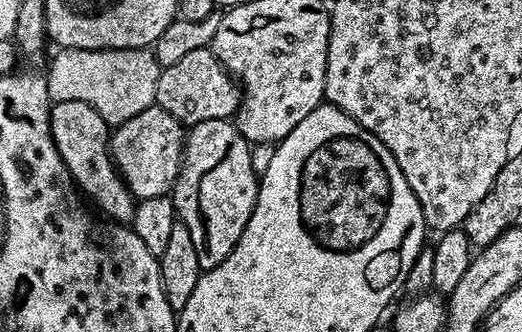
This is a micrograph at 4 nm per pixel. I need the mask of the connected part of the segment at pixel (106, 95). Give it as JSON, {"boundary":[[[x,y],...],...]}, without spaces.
{"boundary":[[[59,48],[46,71],[48,79],[48,100],[53,104],[58,102],[84,102],[89,103],[102,115],[109,126],[117,127],[125,121],[138,115],[140,111],[155,104],[158,75],[161,66],[157,63],[155,52],[149,48],[142,49],[80,49]]]}

